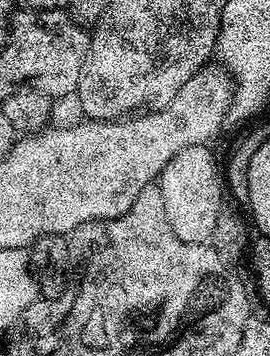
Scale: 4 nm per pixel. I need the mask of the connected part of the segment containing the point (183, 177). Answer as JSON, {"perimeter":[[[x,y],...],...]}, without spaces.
{"perimeter":[[[206,145],[180,149],[156,180],[160,193],[164,193],[164,213],[168,217],[168,225],[172,225],[172,233],[176,233],[180,241],[209,241],[212,229],[216,229],[216,217],[220,217],[220,209],[224,205],[224,171],[221,166],[218,168],[218,159],[210,149]]]}

